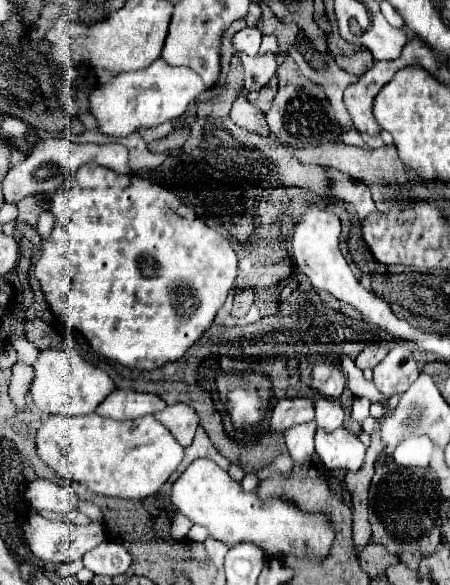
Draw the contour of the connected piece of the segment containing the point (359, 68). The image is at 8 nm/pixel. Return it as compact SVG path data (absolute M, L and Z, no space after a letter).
M360 50L360 52L352 54L352 56L336 56L336 62L338 62L338 66L342 70L346 70L350 74L356 74L356 76L366 74L374 64L372 54L368 50Z

